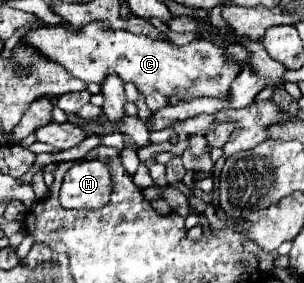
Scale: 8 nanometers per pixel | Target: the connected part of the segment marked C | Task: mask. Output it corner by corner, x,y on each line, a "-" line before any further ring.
102,21
86,23
80,29
70,27
38,27
22,37
22,43
42,57
62,65
72,77
86,83
98,83
104,73
116,73
122,81
134,83
144,95
152,89
170,97
176,87
188,89
188,101
194,97
220,97
226,99
228,85
240,69
224,59
224,49
208,39
194,39
186,45
176,45
168,37
152,39
124,29
110,29

